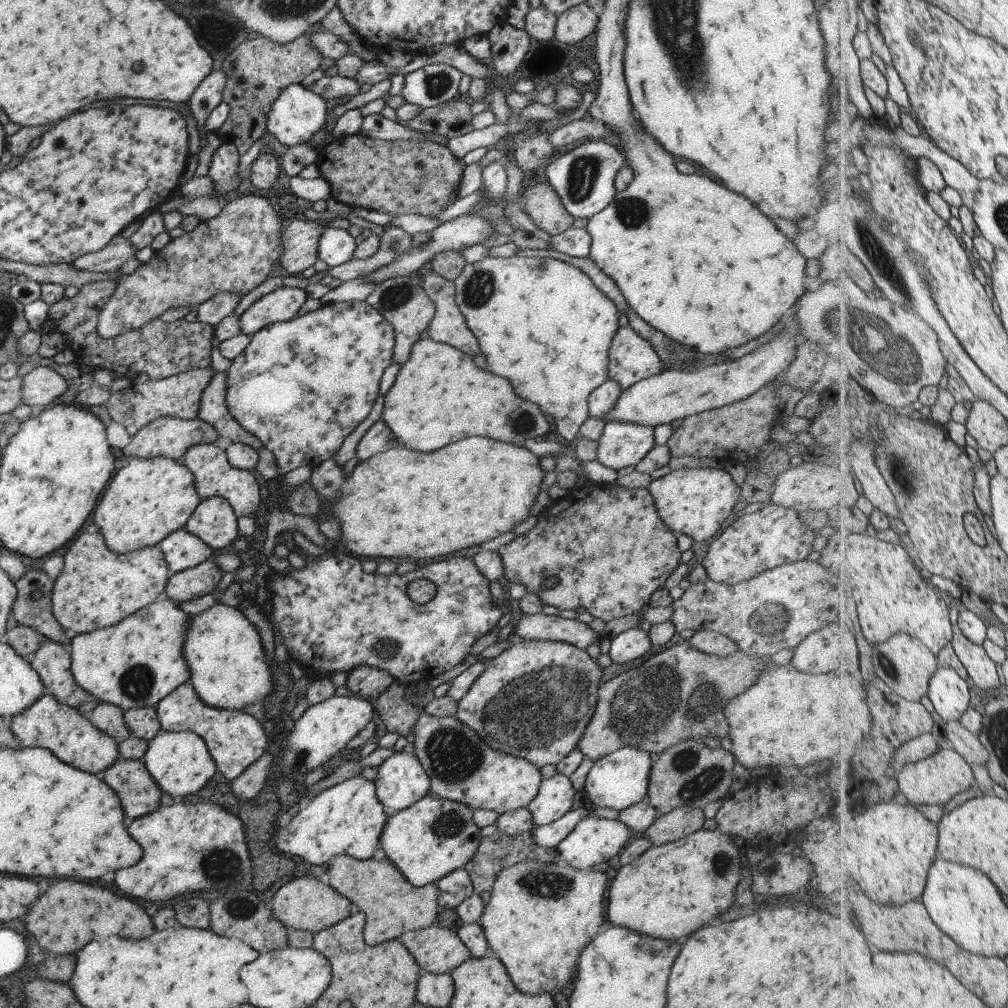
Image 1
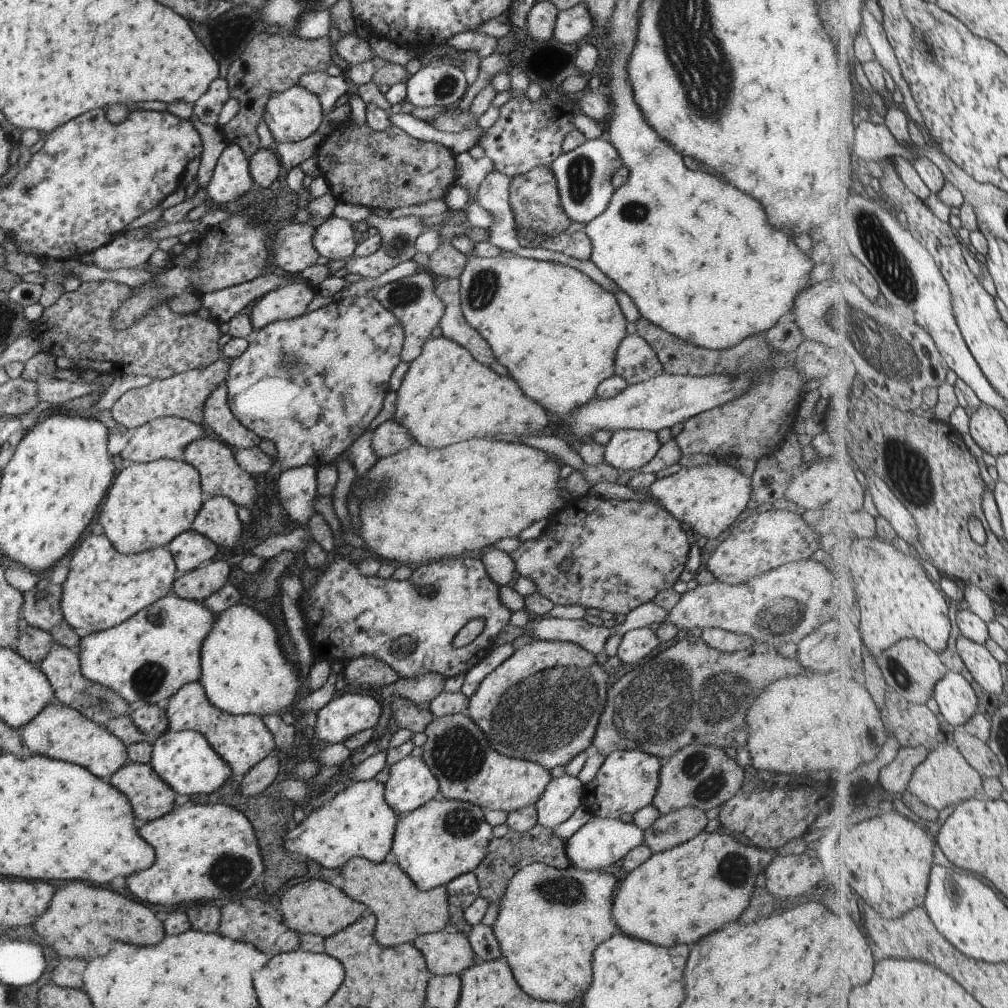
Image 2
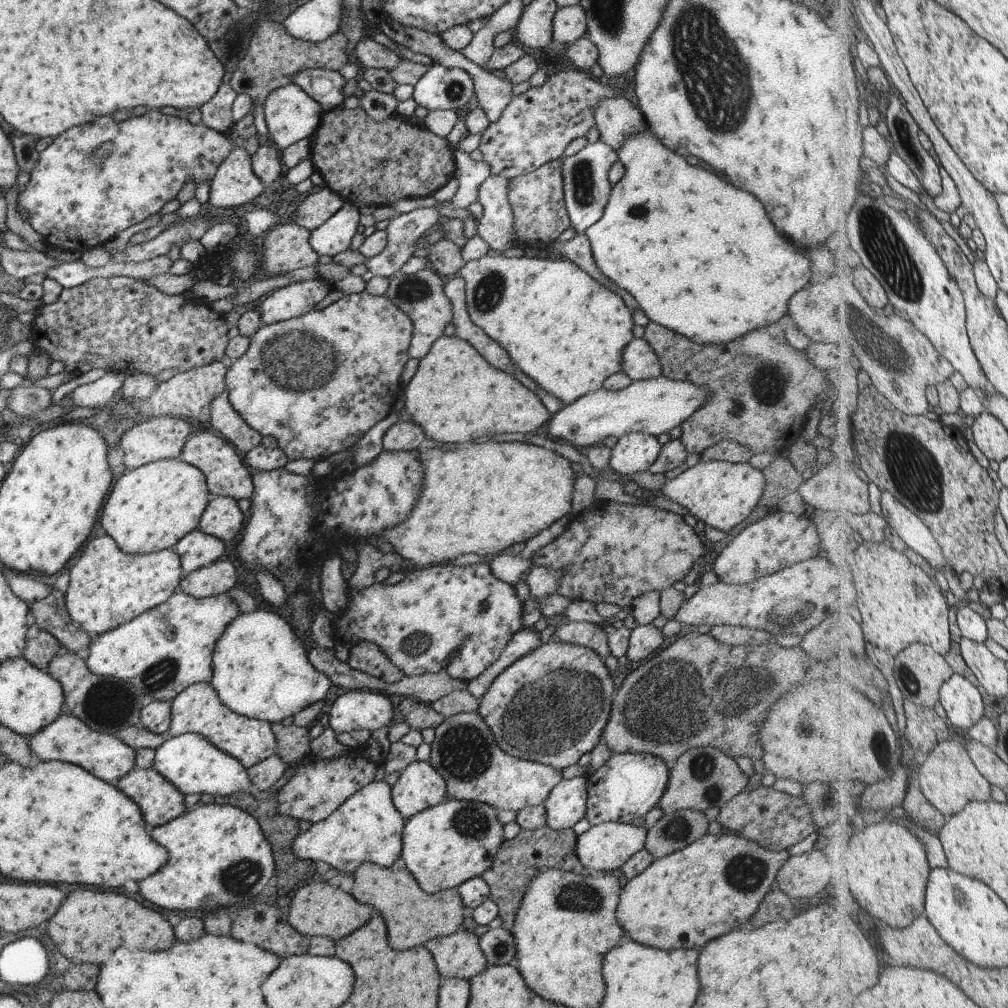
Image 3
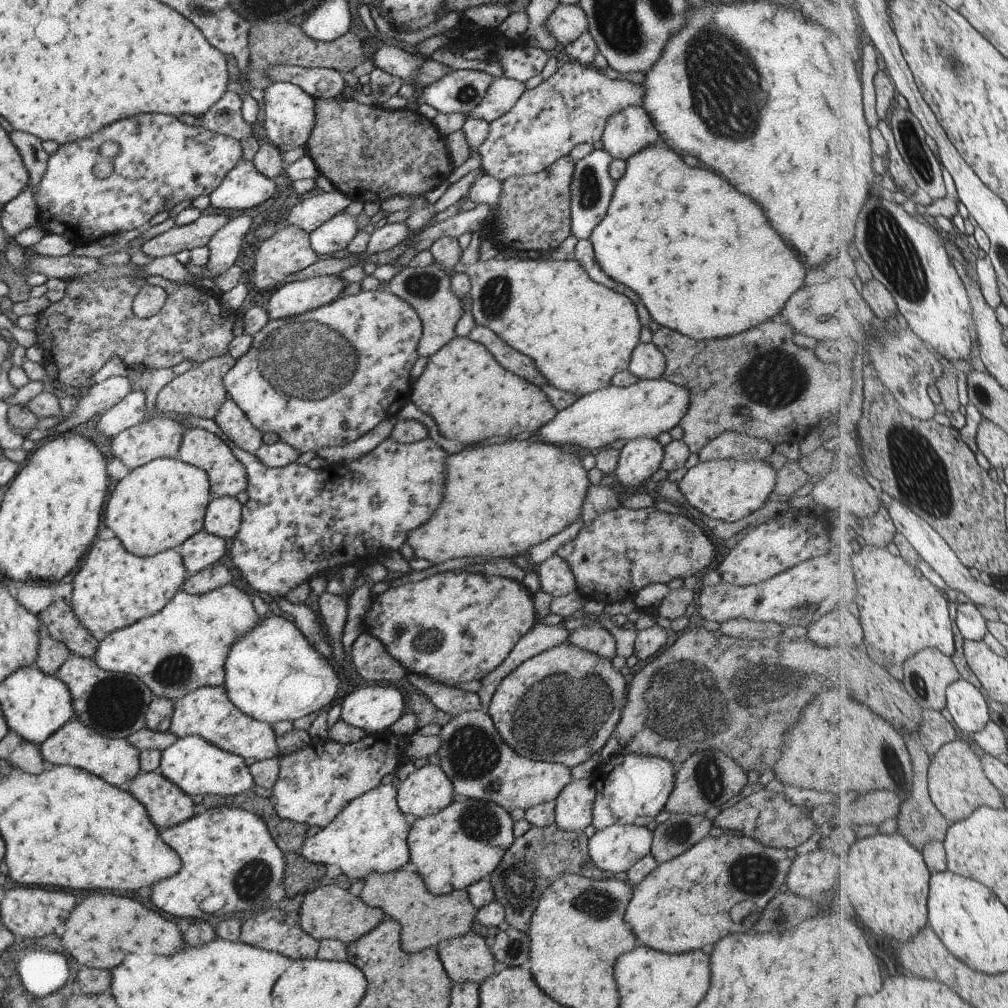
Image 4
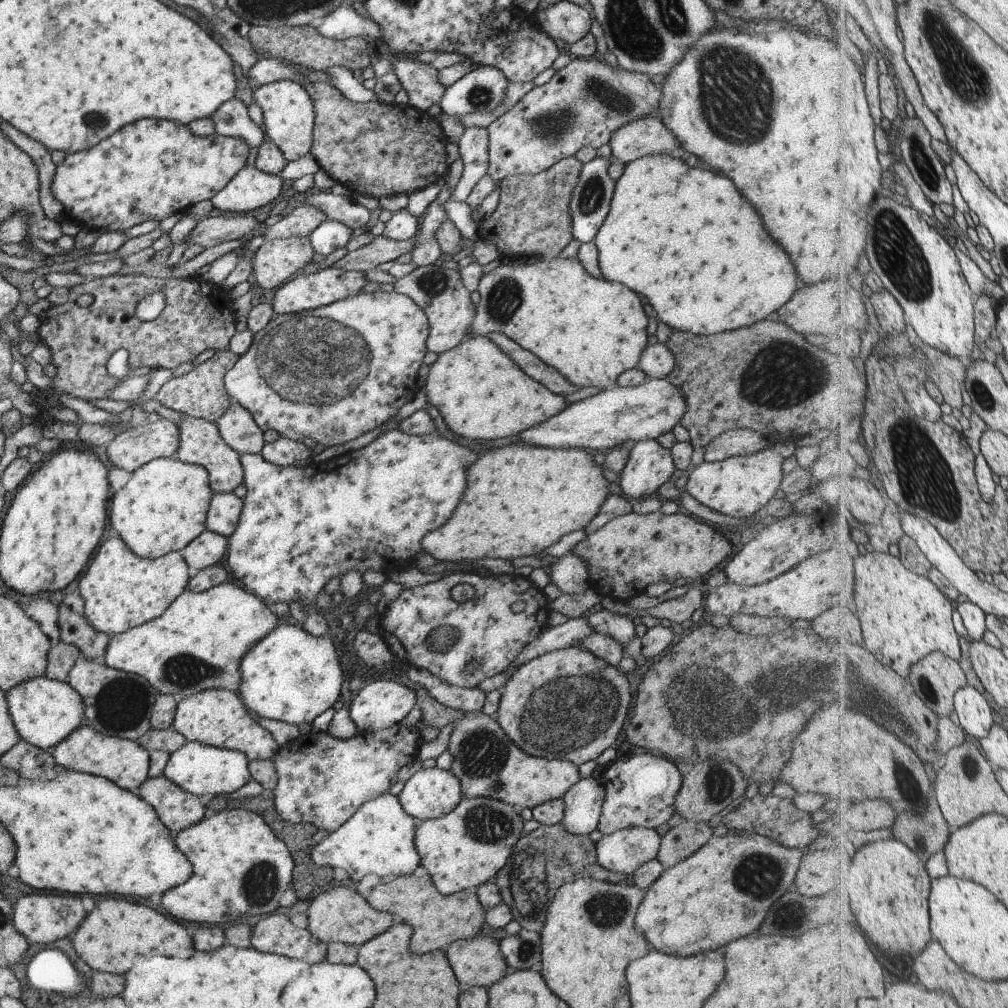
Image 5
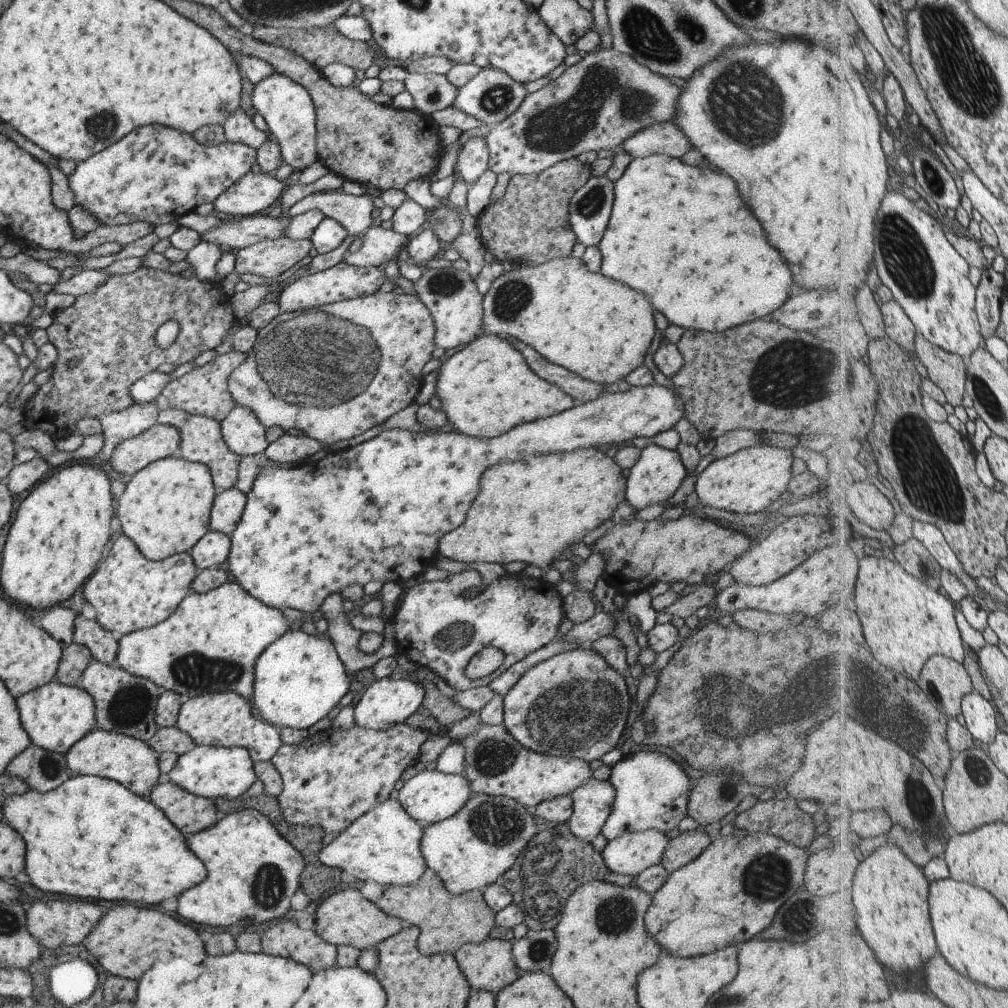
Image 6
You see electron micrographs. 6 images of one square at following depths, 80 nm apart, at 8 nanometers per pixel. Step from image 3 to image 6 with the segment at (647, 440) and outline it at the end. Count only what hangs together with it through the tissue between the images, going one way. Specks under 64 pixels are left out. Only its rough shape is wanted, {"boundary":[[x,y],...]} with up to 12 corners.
{"boundary":[[651,443],[629,469],[635,512],[667,505],[688,474],[677,451]]}

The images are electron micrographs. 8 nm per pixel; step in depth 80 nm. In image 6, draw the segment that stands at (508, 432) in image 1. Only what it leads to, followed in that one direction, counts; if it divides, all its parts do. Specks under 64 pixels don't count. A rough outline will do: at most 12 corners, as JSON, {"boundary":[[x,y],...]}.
{"boundary":[[501,336],[440,366],[435,395],[467,436],[574,405]]}

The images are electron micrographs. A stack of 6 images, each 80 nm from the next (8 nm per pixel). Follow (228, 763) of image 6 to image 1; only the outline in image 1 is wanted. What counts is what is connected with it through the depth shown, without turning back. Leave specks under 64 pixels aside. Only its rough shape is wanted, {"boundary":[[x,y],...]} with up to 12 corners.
{"boundary":[[159,730],[140,759],[182,800],[217,773],[203,740]]}

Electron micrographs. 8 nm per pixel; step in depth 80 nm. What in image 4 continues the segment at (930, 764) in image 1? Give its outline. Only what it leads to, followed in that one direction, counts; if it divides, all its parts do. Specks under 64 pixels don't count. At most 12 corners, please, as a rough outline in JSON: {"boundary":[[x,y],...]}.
{"boundary":[[963,740],[932,757],[927,784],[951,824],[1005,808],[979,754]]}

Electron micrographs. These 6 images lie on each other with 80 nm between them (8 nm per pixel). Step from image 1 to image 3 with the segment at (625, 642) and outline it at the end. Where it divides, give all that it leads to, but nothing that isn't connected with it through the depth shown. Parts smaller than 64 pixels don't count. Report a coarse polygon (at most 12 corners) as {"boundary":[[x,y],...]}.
{"boundary":[[649,625],[629,633],[625,657],[637,662],[653,654],[664,638]]}

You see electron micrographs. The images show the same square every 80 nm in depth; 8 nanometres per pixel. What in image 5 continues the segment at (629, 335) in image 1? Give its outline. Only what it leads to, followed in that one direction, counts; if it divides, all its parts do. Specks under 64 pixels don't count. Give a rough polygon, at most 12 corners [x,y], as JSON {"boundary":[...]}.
{"boundary":[[665,343],[647,345],[635,368],[665,379],[675,357]]}

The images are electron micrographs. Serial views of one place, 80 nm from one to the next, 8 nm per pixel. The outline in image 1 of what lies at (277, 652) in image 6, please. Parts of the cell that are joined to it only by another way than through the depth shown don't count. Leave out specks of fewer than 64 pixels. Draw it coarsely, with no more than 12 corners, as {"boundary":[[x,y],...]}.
{"boundary":[[221,603],[189,614],[196,698],[235,711],[273,692],[253,624]]}

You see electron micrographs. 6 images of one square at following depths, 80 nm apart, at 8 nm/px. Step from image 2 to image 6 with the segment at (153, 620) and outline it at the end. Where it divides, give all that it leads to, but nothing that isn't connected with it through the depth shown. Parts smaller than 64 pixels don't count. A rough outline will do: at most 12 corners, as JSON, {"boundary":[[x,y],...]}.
{"boundary":[[229,579],[120,636],[114,662],[182,700],[252,696],[291,628]]}

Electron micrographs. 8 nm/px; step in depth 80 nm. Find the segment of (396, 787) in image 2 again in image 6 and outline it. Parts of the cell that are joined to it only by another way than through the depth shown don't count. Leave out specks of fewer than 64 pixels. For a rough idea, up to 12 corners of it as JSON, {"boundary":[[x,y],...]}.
{"boundary":[[418,773],[397,802],[421,826],[453,816],[473,796],[467,779]]}

